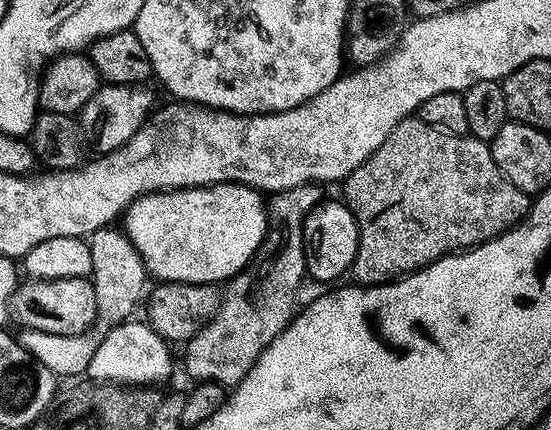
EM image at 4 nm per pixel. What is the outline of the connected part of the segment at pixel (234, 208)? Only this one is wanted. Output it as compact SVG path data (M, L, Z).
M238 182L144 194L126 207L125 218L125 235L142 257L147 275L159 283L225 283L250 263L266 235L263 195Z

